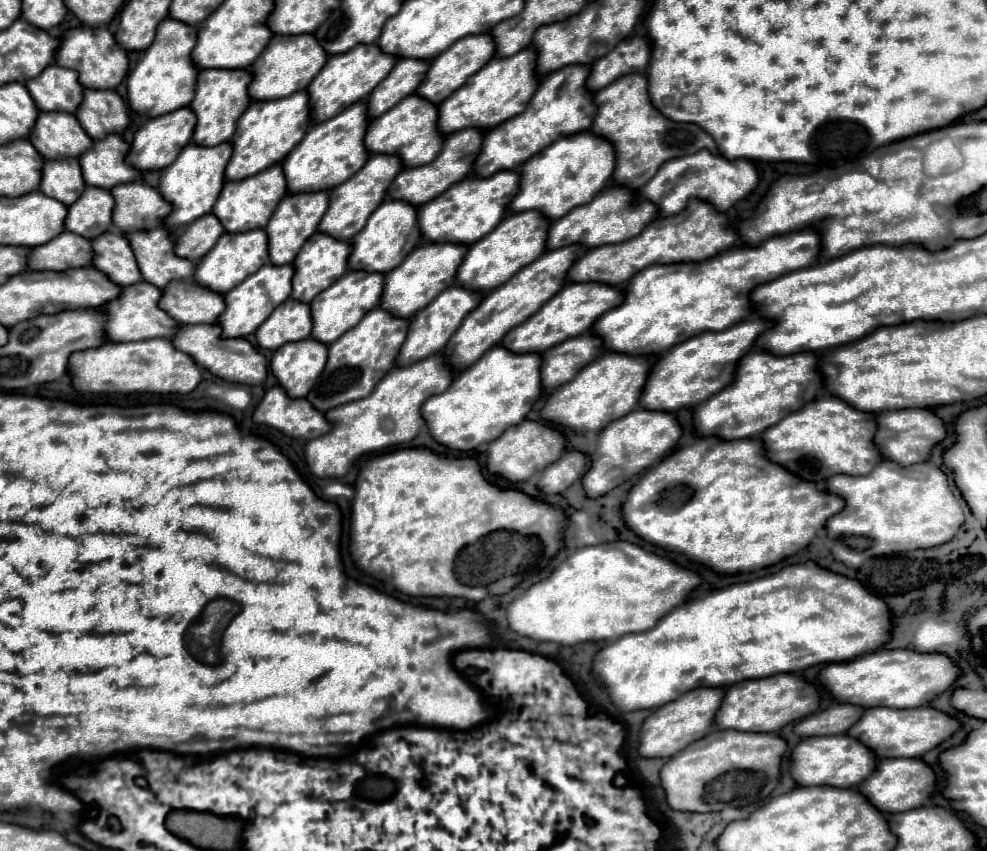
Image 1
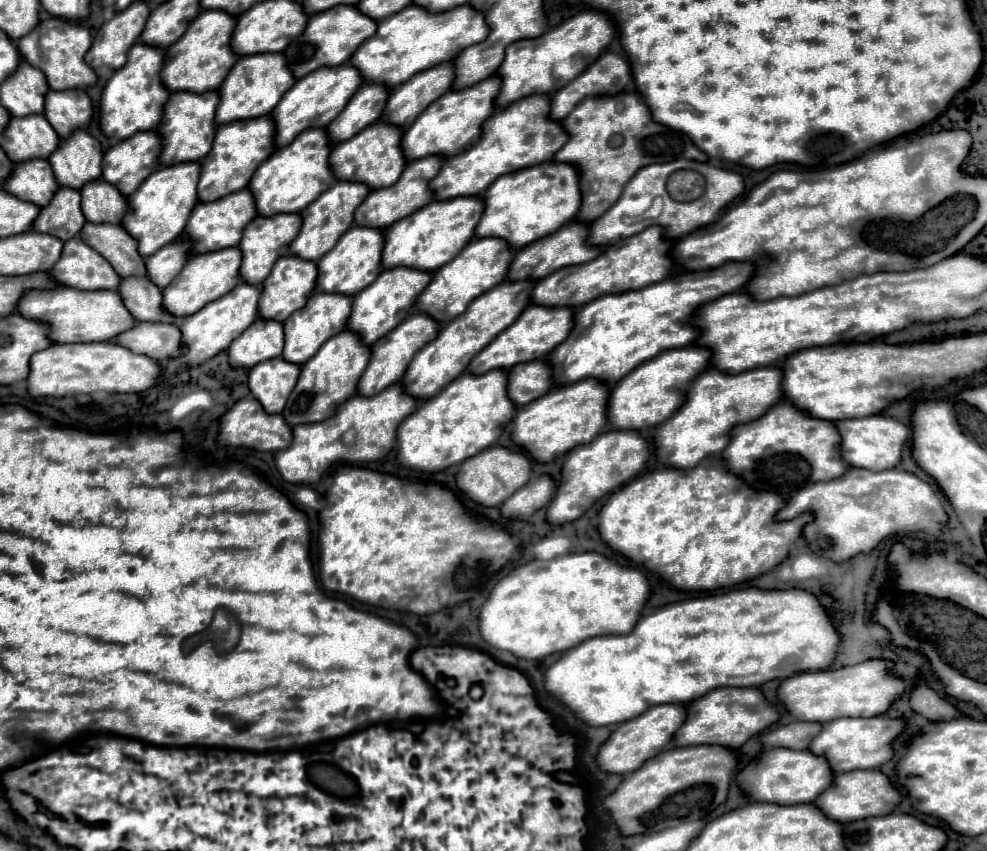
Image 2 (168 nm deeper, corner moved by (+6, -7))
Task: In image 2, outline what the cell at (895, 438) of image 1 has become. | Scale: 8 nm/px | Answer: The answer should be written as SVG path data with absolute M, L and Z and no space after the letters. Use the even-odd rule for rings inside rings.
M882 414L864 416L864 418L856 418L856 420L838 420L834 424L840 434L838 452L844 458L844 462L850 466L868 468L874 472L894 468L900 462L900 452L906 446L908 436L910 436L910 430L902 422L882 416Z

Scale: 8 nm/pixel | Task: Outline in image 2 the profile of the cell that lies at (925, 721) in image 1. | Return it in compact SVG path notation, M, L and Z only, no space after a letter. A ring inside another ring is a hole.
M872 716L872 718L840 718L830 720L822 726L820 734L812 738L808 750L814 756L824 756L832 768L832 772L850 772L850 770L866 770L878 768L892 758L892 740L904 730L902 720L892 720L888 716Z

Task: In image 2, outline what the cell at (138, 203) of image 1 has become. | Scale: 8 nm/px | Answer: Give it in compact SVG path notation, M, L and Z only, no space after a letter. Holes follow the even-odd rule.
M94 180L84 184L84 188L78 190L82 196L80 208L84 212L84 218L94 224L120 224L122 216L126 214L126 198L108 182Z

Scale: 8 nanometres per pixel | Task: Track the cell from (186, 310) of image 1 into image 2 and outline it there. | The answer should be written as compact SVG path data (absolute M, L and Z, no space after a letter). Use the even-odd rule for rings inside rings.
M128 276L120 278L120 298L124 300L124 306L136 320L148 320L148 322L180 322L174 316L166 314L162 310L162 290L154 286L148 278L138 278L138 276Z

